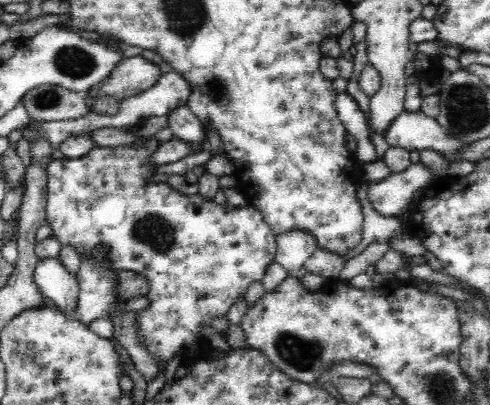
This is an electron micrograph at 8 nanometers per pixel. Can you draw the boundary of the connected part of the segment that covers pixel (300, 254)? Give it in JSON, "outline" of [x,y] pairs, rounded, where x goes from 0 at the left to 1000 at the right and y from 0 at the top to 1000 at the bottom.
{"outline":[[[586,573],[565,585],[563,647],[586,674],[622,657],[622,647],[649,617],[645,595],[627,573]]]}

